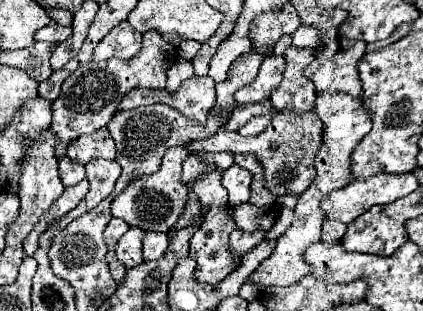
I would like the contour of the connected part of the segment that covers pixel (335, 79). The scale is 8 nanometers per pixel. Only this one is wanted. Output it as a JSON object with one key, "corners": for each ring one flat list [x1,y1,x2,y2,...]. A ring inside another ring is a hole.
{"corners":[[342,39,334,53,320,53,304,71,314,81,316,91,340,91,354,97,362,95,362,81,356,63,366,53,364,41]]}

